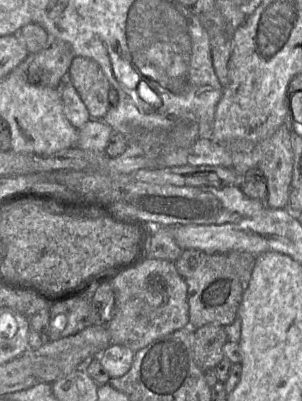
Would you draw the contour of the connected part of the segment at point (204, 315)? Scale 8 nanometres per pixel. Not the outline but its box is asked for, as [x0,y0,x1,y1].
[175,249,243,329]

